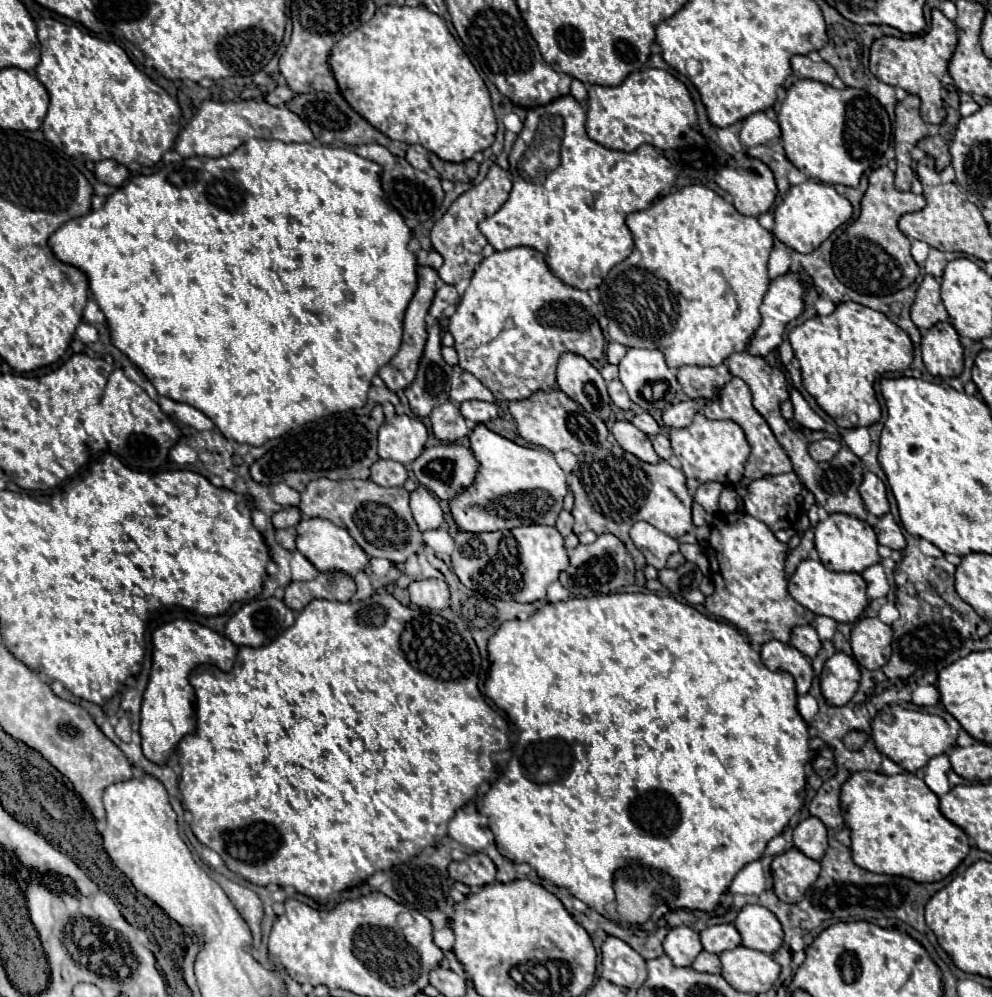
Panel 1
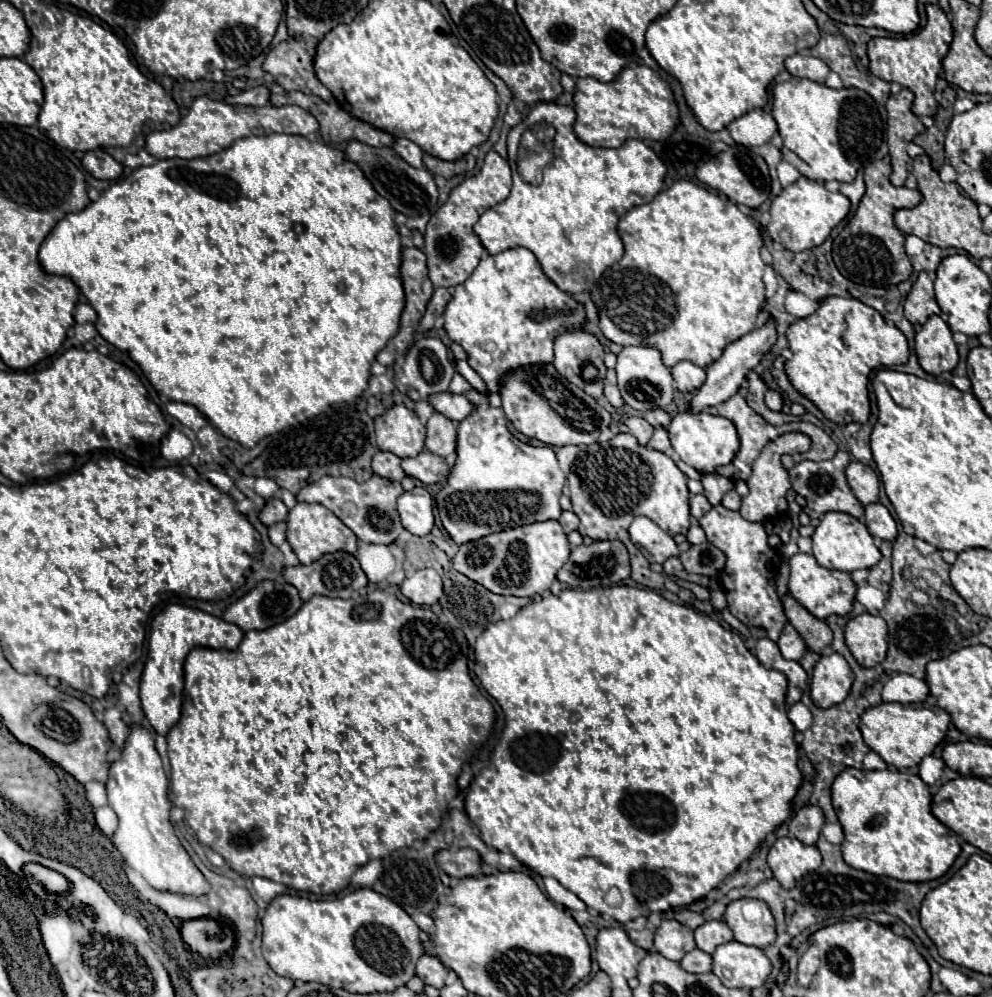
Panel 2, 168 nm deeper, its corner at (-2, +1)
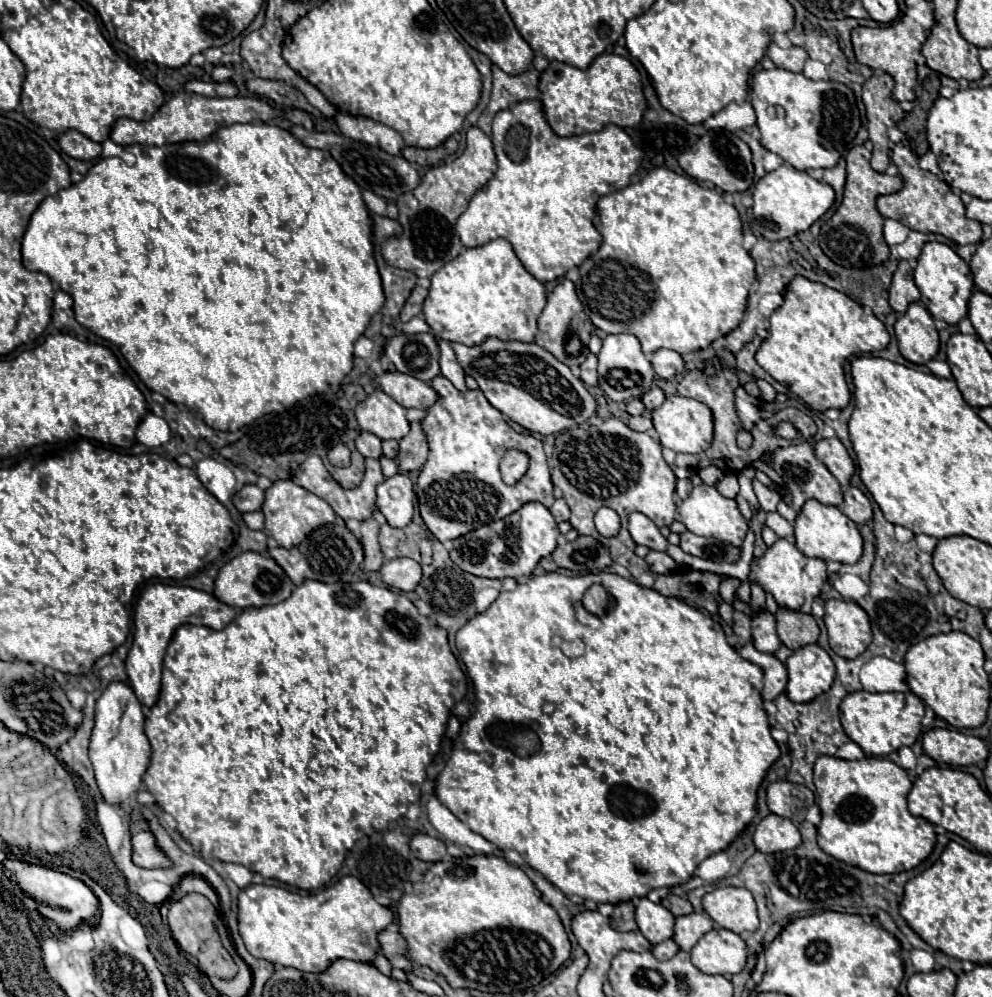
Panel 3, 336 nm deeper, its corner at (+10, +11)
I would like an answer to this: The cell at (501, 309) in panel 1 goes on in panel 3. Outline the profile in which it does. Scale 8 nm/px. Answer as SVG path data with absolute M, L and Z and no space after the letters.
M494 239L486 245L466 249L454 261L446 263L432 275L432 285L428 297L424 301L424 319L430 325L432 333L442 341L456 341L462 345L480 345L486 337L498 337L502 341L524 341L532 343L536 337L536 321L538 313L546 305L546 289L544 285L534 279L524 265L518 261L512 245L506 239Z

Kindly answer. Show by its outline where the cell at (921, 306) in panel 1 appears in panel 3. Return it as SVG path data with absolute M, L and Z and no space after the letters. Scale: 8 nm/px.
M900 261L898 269L892 275L892 285L890 285L890 307L896 313L904 313L908 309L910 303L920 299L920 291L914 285L914 277L912 277L914 269L910 267L908 261Z

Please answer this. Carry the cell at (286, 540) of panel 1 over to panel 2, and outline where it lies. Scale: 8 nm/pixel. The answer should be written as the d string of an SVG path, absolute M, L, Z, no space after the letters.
M284 523L270 525L268 531L270 531L270 541L272 541L276 547L280 547L280 545L286 541L286 525L284 525Z

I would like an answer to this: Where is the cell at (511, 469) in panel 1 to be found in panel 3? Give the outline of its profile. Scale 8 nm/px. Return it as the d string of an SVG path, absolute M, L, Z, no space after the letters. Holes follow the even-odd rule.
M442 375L434 377L430 387L438 393L438 399L428 407L422 419L422 431L428 439L430 453L418 475L416 497L422 521L440 543L458 539L478 529L478 525L504 519L528 501L538 501L546 507L554 503L542 441L532 435L516 433L506 423L506 417L486 401L480 389L458 391ZM512 447L530 453L530 469L514 487L506 485L498 473L502 453Z

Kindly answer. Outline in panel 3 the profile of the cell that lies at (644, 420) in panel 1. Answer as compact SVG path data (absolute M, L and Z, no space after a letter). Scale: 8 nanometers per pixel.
M654 385L650 391L646 391L646 393L642 395L642 401L644 401L644 405L646 405L650 411L656 409L658 405L662 405L664 399L666 399L666 395L664 395L664 391L662 391L658 385Z

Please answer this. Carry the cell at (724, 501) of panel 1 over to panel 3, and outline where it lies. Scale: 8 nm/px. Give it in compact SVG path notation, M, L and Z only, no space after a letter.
M726 473L726 475L724 475L724 479L722 479L722 481L716 485L716 489L718 489L718 491L724 495L724 497L734 499L734 497L738 495L738 491L740 491L736 473Z

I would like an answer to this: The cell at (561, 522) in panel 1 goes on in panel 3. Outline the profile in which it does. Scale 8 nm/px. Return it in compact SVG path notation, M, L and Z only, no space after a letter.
M556 499L556 501L554 501L554 505L550 507L550 513L554 515L554 519L556 519L558 523L562 523L562 521L568 521L568 519L570 519L570 509L568 509L568 505L566 505L566 501L564 501L564 499Z

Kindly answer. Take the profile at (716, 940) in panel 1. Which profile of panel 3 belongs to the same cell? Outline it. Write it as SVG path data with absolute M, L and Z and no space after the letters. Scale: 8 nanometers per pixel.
M690 913L684 917L676 917L672 939L682 951L690 951L698 943L698 939L704 933L708 933L710 929L714 929L714 923L706 913L702 913L702 915Z

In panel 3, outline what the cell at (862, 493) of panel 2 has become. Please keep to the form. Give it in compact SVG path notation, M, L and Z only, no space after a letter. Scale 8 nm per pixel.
M820 439L812 445L814 455L828 467L828 471L838 479L842 487L848 487L848 481L854 473L854 463L846 451L846 447L836 439Z

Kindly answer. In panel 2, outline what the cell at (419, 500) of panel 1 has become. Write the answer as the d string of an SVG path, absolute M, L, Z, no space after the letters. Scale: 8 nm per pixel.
M414 487L398 497L398 513L402 525L412 535L428 535L434 527L434 503L424 487Z

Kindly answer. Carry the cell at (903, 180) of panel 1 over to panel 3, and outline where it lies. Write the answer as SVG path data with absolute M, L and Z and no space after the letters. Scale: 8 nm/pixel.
M874 75L862 85L862 101L866 105L868 119L868 137L874 143L870 165L876 171L886 171L890 165L890 141L886 137L886 129L896 125L904 111L892 99L894 79L890 75Z

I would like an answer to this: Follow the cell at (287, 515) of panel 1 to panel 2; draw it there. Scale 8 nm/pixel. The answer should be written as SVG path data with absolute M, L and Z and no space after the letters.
M268 499L266 507L260 511L260 521L268 527L280 521L286 521L288 517L288 507L280 499Z

